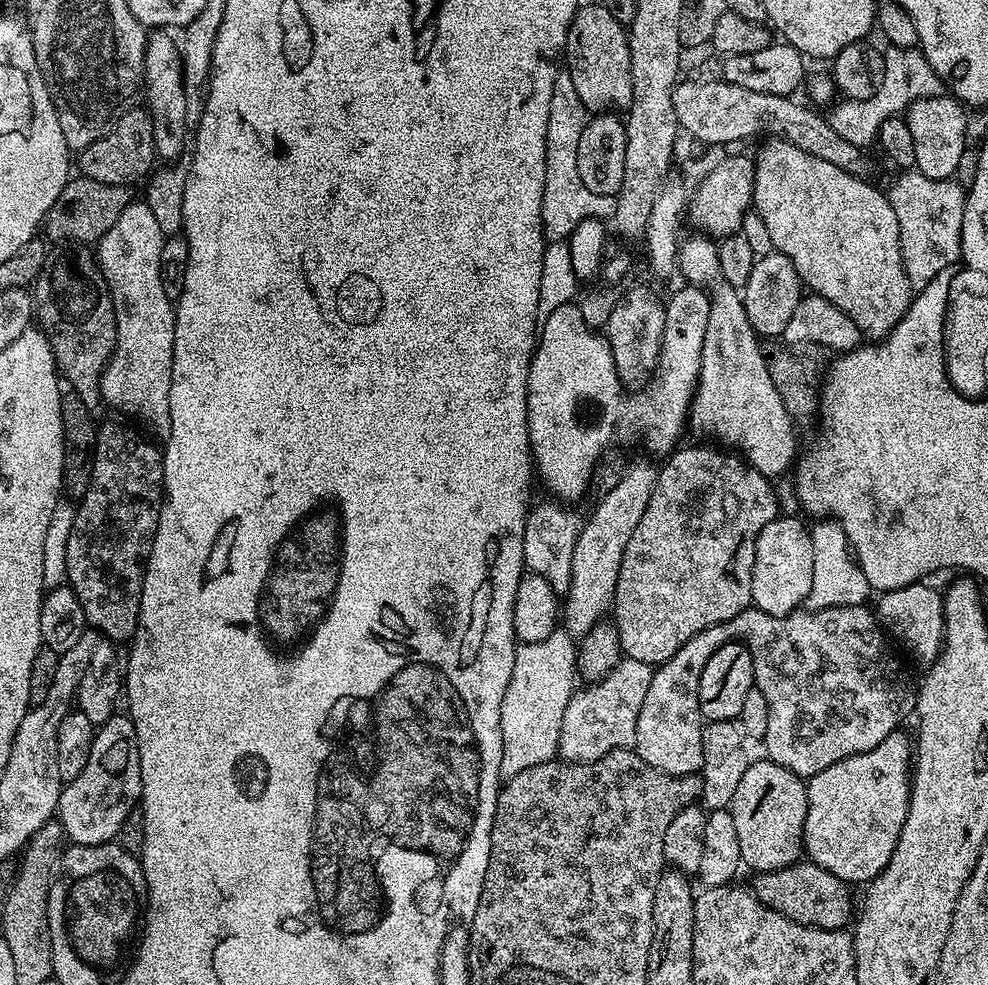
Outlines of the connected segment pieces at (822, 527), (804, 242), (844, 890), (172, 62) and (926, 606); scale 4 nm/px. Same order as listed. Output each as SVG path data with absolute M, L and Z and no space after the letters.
M820 518L811 525L810 531L814 542L814 578L810 578L810 594L804 600L803 607L809 612L817 612L864 604L867 596L873 595L874 589L866 582L866 574L862 574L842 526L834 519Z
M781 138L769 139L769 144L764 144L757 150L754 155L754 163L756 165L756 177L754 178L754 190L752 191L751 207L760 215L762 222L766 222L770 233L770 242L775 251L782 253L786 258L790 258L790 262L794 262L794 270L798 270L801 281L805 285L808 284L813 293L822 298L826 298L834 306L838 306L838 310L845 312L854 322L854 326L858 326L861 337L867 338L872 342L879 342L885 336L890 334L890 330L894 330L894 326L898 326L898 322L906 314L906 310L912 305L914 290L910 286L910 282L904 273L902 266L902 254L900 253L900 235L898 234L898 214L894 214L894 206L889 202L887 195L883 191L880 192L872 184L866 183L861 177L852 176L846 170L839 169L831 162L823 161L822 158L804 153L798 146L792 145L790 141Z
M797 862L782 870L770 870L759 873L756 881L750 884L750 891L766 905L767 908L780 912L799 924L808 924L812 928L831 928L840 930L844 923L854 916L852 896L849 885L839 880L830 870L811 862Z
M156 30L148 37L148 45L144 51L142 61L142 96L146 101L148 113L152 115L152 133L156 143L156 155L161 161L176 162L181 159L184 152L184 143L189 143L190 129L186 124L186 95L183 94L184 65L181 63L181 45L176 40L172 41L169 33Z
M928 582L911 584L883 593L874 604L877 620L885 633L897 645L901 644L916 660L931 662L944 647L944 597L928 585Z

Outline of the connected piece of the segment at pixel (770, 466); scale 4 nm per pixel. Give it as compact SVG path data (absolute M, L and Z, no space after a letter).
M704 234L695 235L679 245L676 258L679 275L684 275L692 283L689 285L707 292L710 302L710 322L706 322L706 342L700 347L702 352L700 380L696 383L696 394L692 398L690 409L691 431L693 428L694 431L717 440L712 442L739 454L762 475L777 478L776 476L782 475L787 470L791 462L793 465L798 454L796 432L792 429L793 418L786 410L782 398L778 398L778 390L774 390L774 381L770 379L768 369L768 357L765 349L760 349L761 337L756 335L754 326L750 326L750 320L746 318L741 293L734 286L730 286L730 282L726 282L722 274L722 266L718 262L717 241Z

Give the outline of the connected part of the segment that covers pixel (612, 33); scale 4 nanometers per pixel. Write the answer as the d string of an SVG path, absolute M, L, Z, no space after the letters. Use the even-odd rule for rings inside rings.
M581 3L574 14L572 25L568 28L565 62L564 66L571 76L574 90L587 111L624 110L632 103L632 71L627 29L618 22L611 7Z

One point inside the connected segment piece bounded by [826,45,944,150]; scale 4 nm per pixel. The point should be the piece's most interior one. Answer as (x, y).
(906, 76)

